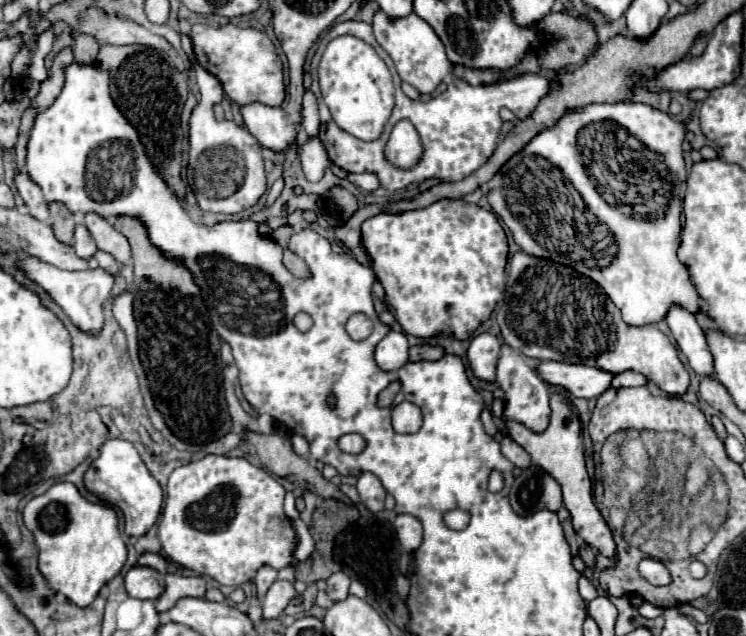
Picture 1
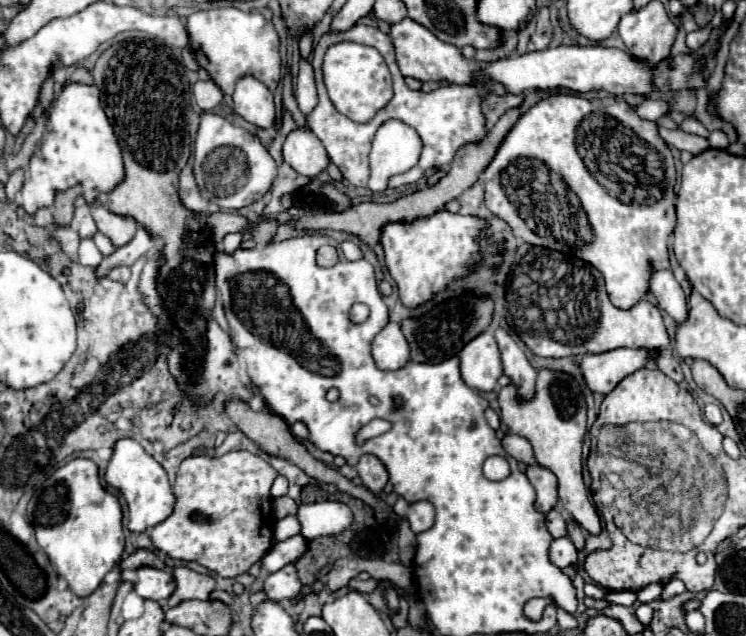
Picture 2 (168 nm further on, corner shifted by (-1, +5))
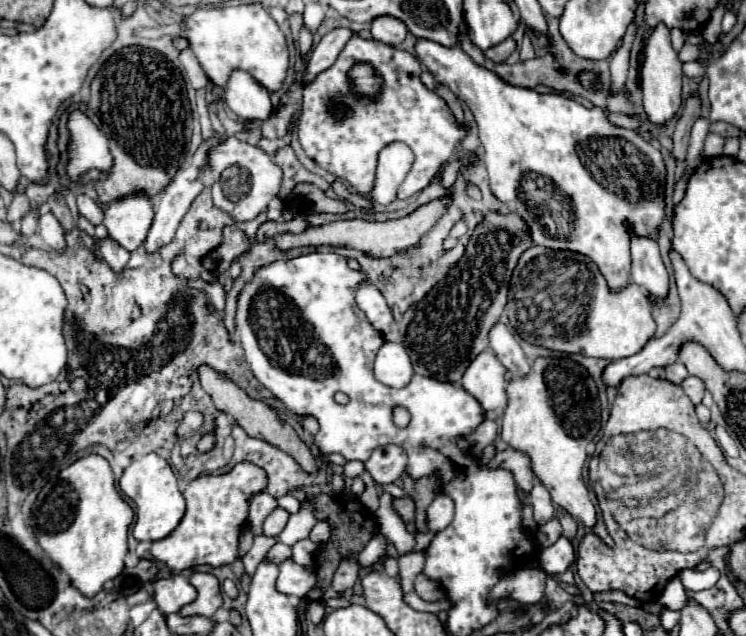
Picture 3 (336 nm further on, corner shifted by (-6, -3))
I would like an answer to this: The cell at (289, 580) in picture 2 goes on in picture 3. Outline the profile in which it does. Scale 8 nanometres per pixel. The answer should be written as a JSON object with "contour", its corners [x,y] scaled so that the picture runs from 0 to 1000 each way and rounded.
{"contour":[[[381,881],[375,887],[375,906],[370,915],[373,931],[397,937],[397,940],[408,940],[413,928],[421,925],[421,918],[424,918],[424,899],[418,893],[399,890],[391,881]]]}

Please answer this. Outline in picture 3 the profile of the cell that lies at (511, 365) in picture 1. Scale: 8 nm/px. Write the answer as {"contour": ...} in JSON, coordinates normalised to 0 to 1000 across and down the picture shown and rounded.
{"contour":[[[670,506],[657,519],[657,550],[668,560],[673,575],[689,588],[689,594],[705,591],[713,579],[710,566],[702,560],[692,531]]]}

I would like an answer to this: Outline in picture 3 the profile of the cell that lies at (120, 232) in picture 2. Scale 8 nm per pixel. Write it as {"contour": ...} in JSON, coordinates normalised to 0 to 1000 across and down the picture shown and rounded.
{"contour":[[[177,305],[158,318],[147,318],[139,333],[145,371],[172,396],[188,390],[201,349],[206,343],[206,318],[196,305]]]}

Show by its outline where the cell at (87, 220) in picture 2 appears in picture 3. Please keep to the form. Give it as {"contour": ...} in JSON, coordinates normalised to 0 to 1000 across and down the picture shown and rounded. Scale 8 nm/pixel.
{"contour":[[[105,308],[105,330],[115,346],[121,346],[123,355],[137,352],[137,330],[121,308]]]}

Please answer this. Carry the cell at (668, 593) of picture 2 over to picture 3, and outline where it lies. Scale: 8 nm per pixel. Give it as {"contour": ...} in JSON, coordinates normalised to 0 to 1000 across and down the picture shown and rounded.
{"contour":[[[949,893],[946,899],[914,896],[909,903],[909,909],[914,912],[914,918],[917,918],[920,928],[946,928],[946,925],[954,925],[962,915],[965,899],[960,893]]]}

